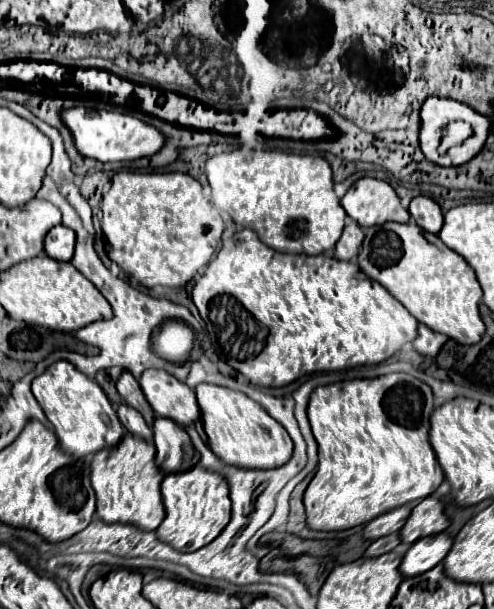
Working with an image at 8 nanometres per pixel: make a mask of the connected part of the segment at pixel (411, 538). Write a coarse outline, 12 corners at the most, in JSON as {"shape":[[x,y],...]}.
{"shape":[[427,496],[399,532],[401,542],[441,534],[449,526],[443,502]]}

